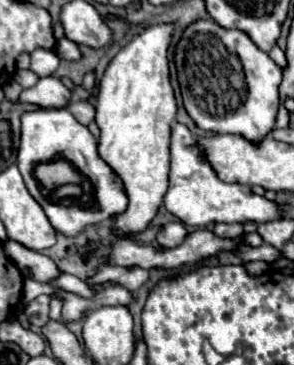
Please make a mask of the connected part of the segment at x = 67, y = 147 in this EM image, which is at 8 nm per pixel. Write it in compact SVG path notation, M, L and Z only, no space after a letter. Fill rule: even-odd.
M43 108L37 112L25 112L21 118L21 146L17 154L17 166L25 180L25 186L29 194L41 204L45 210L45 216L49 218L55 232L63 236L77 236L91 224L101 224L111 220L113 216L119 216L127 210L127 192L123 188L123 182L119 176L103 162L103 158L97 154L97 140L87 130L87 126L79 124L67 110L63 108ZM53 160L67 160L71 166L79 170L89 182L91 182L91 204L85 206L57 206L41 192L41 184L35 178L35 166L43 162Z

